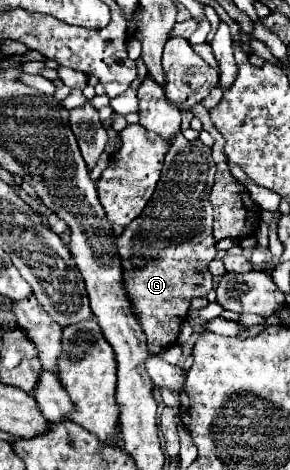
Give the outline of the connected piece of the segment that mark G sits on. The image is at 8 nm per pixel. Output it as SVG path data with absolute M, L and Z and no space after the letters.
M182 134L174 140L170 146L160 182L142 210L142 214L124 228L124 232L118 236L118 256L122 260L122 280L124 280L124 290L130 298L132 310L140 320L142 332L146 334L148 342L148 354L156 356L160 350L172 346L180 334L182 322L188 316L190 300L194 296L206 296L212 290L212 274L208 272L210 260L216 258L216 240L212 236L212 206L208 202L210 198L210 188L214 182L214 172L216 164L212 160L212 150L204 146L200 140L188 142Z

